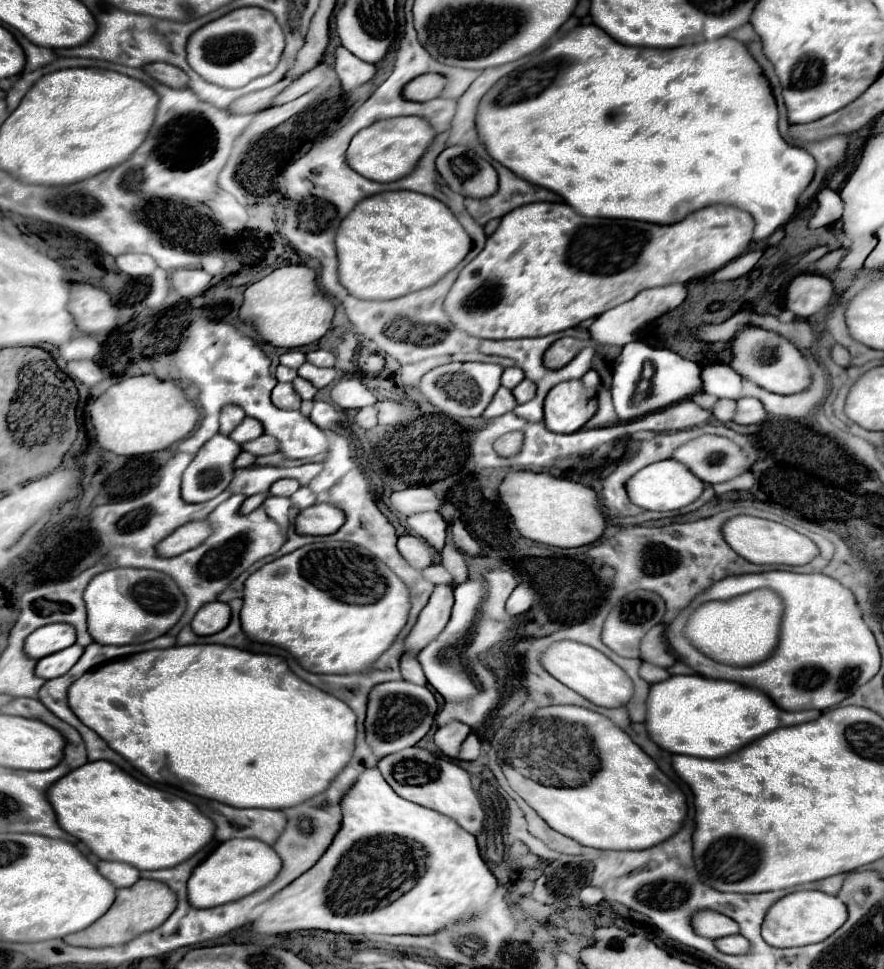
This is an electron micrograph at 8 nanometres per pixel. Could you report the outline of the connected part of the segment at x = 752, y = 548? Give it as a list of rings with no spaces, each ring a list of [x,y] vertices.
[[[734,516],[724,522],[722,526],[724,540],[730,544],[730,548],[746,558],[752,564],[786,564],[786,566],[800,566],[808,564],[814,556],[818,556],[818,546],[804,534],[798,534],[796,530],[772,522],[772,520],[762,520],[754,516]]]

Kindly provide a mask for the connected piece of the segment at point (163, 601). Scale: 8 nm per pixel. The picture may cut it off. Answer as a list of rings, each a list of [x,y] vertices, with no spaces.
[[[114,568],[96,574],[84,590],[88,632],[98,644],[140,644],[166,634],[184,614],[186,600],[176,582],[156,570]]]

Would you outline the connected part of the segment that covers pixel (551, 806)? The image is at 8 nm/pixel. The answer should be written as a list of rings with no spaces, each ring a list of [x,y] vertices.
[[[546,706],[514,726],[498,750],[510,788],[556,832],[600,850],[644,850],[676,834],[686,818],[682,790],[610,718],[580,706]]]

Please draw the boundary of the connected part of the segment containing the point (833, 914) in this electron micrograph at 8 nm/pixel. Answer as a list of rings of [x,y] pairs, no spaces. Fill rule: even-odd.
[[[802,890],[792,892],[780,898],[770,910],[766,912],[764,924],[762,924],[762,938],[776,948],[790,948],[790,946],[806,946],[814,942],[826,940],[830,934],[834,934],[848,918],[846,906],[836,896],[818,892],[818,890]]]

